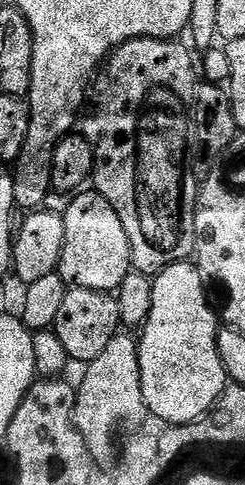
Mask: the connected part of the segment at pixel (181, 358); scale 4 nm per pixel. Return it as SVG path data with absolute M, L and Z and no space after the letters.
M183 261L168 265L153 276L153 281L152 309L140 328L142 336L138 335L136 339L143 399L147 412L162 418L167 425L191 423L210 412L214 402L228 386L226 370L218 352L220 319L218 323L209 301L206 300L206 287L202 284L204 276L193 262Z

